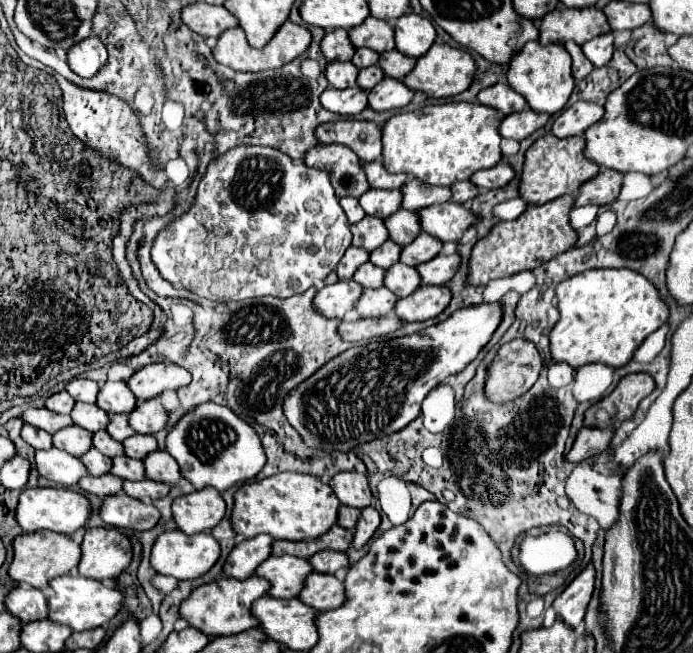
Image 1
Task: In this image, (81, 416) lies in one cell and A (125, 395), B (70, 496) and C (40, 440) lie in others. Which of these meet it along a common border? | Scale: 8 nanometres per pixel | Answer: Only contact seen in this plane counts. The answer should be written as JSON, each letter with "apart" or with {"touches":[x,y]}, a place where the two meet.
{"A":{"touches":[102,409]},"B":"apart","C":"apart"}

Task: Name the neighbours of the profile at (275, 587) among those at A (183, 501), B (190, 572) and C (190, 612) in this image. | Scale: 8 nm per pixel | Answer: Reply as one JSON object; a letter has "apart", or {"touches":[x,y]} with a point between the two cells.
{"A":"apart","B":"apart","C":{"touches":[265,579]}}

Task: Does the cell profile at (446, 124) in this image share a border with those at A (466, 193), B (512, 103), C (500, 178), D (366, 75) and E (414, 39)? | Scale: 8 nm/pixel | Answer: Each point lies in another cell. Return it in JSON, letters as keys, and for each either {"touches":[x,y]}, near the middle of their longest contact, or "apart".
{"A":{"touches":[458,181]},"B":{"touches":[487,105]},"C":{"touches":[484,169]},"D":"apart","E":"apart"}

